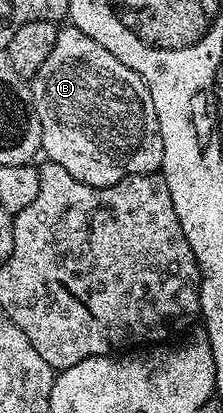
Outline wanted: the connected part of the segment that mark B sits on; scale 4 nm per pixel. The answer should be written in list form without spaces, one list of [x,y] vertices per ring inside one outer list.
[[[73,26],[58,28],[48,58],[36,70],[29,81],[30,97],[34,99],[34,113],[40,118],[42,131],[41,151],[52,164],[64,166],[72,178],[94,188],[106,188],[120,182],[126,176],[145,172],[158,172],[164,158],[164,142],[160,138],[160,122],[156,118],[156,106],[152,94],[142,81],[120,58],[108,54],[100,42],[88,38],[88,34]]]

